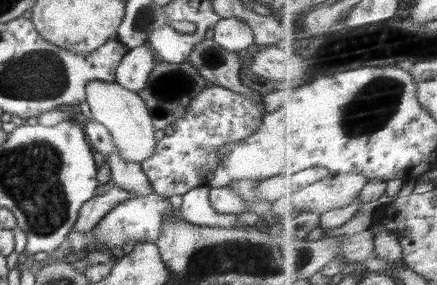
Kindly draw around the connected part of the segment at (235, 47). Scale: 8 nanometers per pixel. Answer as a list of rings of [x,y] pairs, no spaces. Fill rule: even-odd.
[[[238,18],[221,19],[214,30],[214,42],[227,52],[238,53],[254,43],[253,30]]]

